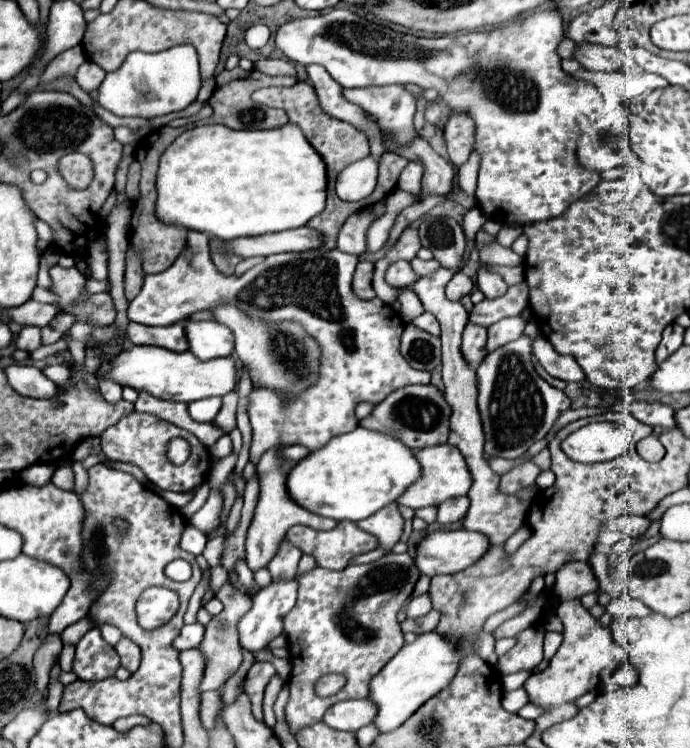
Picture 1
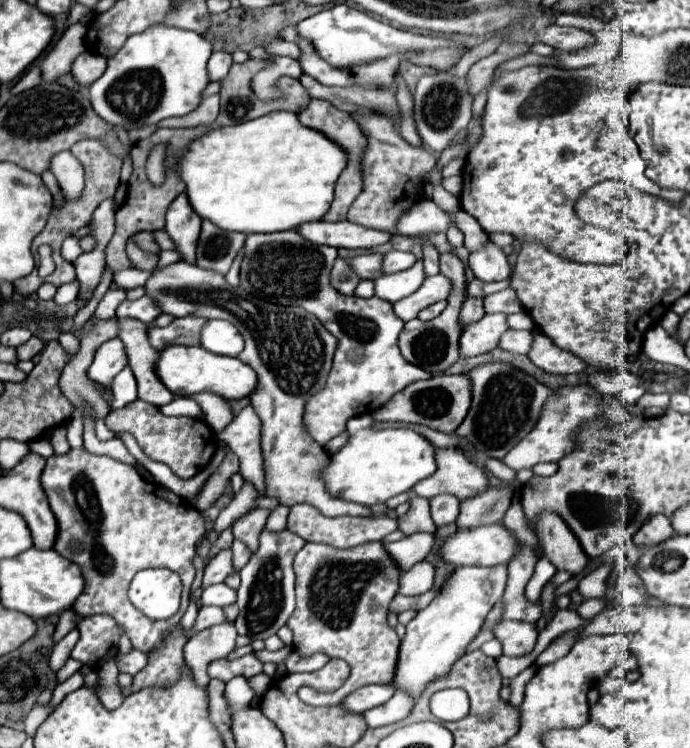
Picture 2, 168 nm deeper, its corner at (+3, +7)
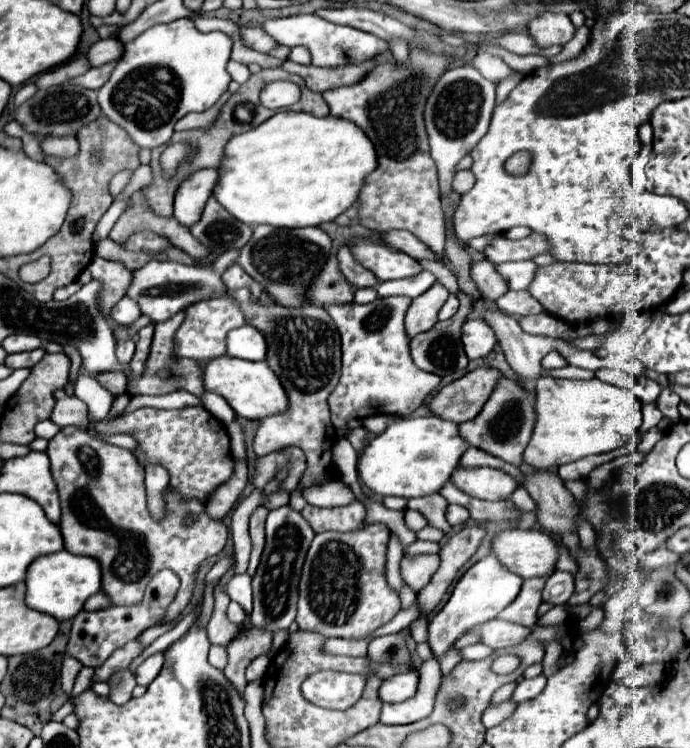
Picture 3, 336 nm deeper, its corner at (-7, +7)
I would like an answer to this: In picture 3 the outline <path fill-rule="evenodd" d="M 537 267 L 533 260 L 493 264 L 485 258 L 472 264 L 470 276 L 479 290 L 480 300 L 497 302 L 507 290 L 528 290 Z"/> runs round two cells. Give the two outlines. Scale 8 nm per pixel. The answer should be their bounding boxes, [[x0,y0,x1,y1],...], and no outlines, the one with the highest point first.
[[470,258,508,302],[494,260,538,290]]

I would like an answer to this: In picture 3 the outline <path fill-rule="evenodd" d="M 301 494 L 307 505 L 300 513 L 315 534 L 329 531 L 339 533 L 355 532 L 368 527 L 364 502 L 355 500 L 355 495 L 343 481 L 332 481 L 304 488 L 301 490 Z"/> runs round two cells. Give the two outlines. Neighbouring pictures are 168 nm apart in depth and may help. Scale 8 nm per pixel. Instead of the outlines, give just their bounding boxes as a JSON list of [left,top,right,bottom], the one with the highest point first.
[[301,481,355,508],[300,500,368,533]]

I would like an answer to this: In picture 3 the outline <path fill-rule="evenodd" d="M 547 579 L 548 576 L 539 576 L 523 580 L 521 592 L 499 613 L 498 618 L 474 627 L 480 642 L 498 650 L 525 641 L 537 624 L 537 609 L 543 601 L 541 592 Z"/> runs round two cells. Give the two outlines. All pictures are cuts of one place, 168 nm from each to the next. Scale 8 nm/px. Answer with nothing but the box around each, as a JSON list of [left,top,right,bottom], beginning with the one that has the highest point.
[[498,576,548,628],[473,618,532,650]]

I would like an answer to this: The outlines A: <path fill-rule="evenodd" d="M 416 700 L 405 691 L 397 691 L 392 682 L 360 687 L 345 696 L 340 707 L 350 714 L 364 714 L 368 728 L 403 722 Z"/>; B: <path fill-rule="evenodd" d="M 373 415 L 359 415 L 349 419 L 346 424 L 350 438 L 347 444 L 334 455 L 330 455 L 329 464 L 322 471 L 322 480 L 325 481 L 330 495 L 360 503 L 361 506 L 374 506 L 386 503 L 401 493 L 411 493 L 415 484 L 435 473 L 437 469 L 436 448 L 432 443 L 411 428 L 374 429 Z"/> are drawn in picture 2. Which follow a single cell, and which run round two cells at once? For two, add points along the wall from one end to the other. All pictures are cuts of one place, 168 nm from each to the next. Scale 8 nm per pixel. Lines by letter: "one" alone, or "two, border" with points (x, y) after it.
A: two, border (396, 690), (384, 703), (369, 708), (364, 714)
B: one

